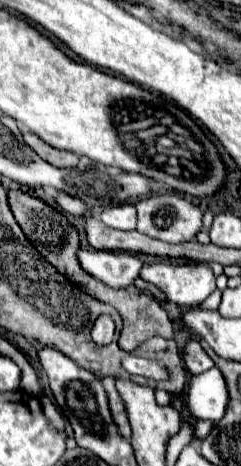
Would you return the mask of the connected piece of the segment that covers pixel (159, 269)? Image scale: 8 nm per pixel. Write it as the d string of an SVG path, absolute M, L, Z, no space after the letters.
M152 262L140 270L140 278L156 284L170 302L198 306L216 290L216 276L206 262Z

